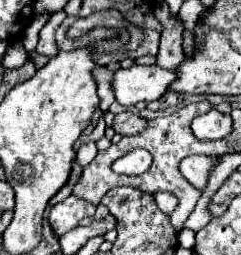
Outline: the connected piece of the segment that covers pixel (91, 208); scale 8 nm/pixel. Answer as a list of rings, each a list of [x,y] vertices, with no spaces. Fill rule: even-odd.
[[[71,195],[65,201],[51,207],[49,223],[55,231],[55,235],[61,237],[63,233],[77,227],[83,217],[91,217],[95,213],[95,209],[97,207],[93,203],[87,203],[85,199],[75,199],[75,195]]]

